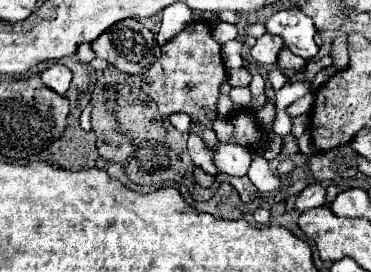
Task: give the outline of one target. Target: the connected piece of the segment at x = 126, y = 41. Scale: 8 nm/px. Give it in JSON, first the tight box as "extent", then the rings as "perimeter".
{"extent":[93,19,155,75],"perimeter":[[[137,19],[121,21],[93,41],[93,51],[97,57],[111,61],[117,69],[131,75],[141,73],[155,61],[153,47],[153,33]]]}

